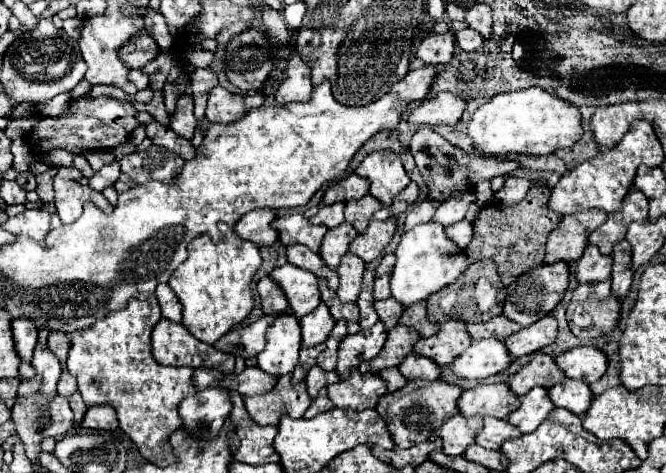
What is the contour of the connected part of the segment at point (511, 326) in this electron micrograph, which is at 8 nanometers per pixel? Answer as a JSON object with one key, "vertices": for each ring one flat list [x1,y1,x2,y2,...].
{"vertices":[[497,315,493,317,491,321,487,323,481,323,481,325,475,325,475,323,469,323,467,325,467,331,473,339,481,339,481,337,495,337,495,339,505,339,513,333,517,333,521,329,521,325,517,325,515,321,503,317,503,315]]}

